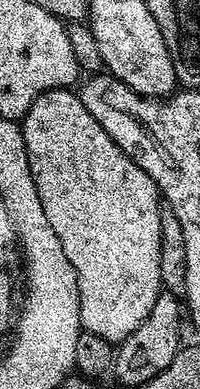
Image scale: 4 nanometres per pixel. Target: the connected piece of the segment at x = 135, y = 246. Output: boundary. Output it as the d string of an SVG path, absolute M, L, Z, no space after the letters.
M73 89L44 92L21 118L28 168L44 207L44 216L52 224L52 232L60 239L60 248L68 256L68 264L78 273L78 299L83 330L92 332L112 344L123 342L152 312L158 295L163 293L160 276L160 195L158 185L134 163L100 128L100 124L84 108L81 97Z

